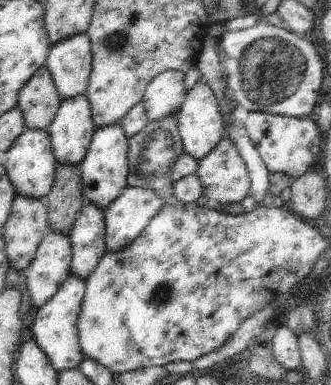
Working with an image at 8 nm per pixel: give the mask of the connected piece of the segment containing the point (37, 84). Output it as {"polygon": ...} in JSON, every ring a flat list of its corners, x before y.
{"polygon":[[45,65,29,78,18,93,17,107,23,113,26,129,47,131,61,102,51,72]]}

